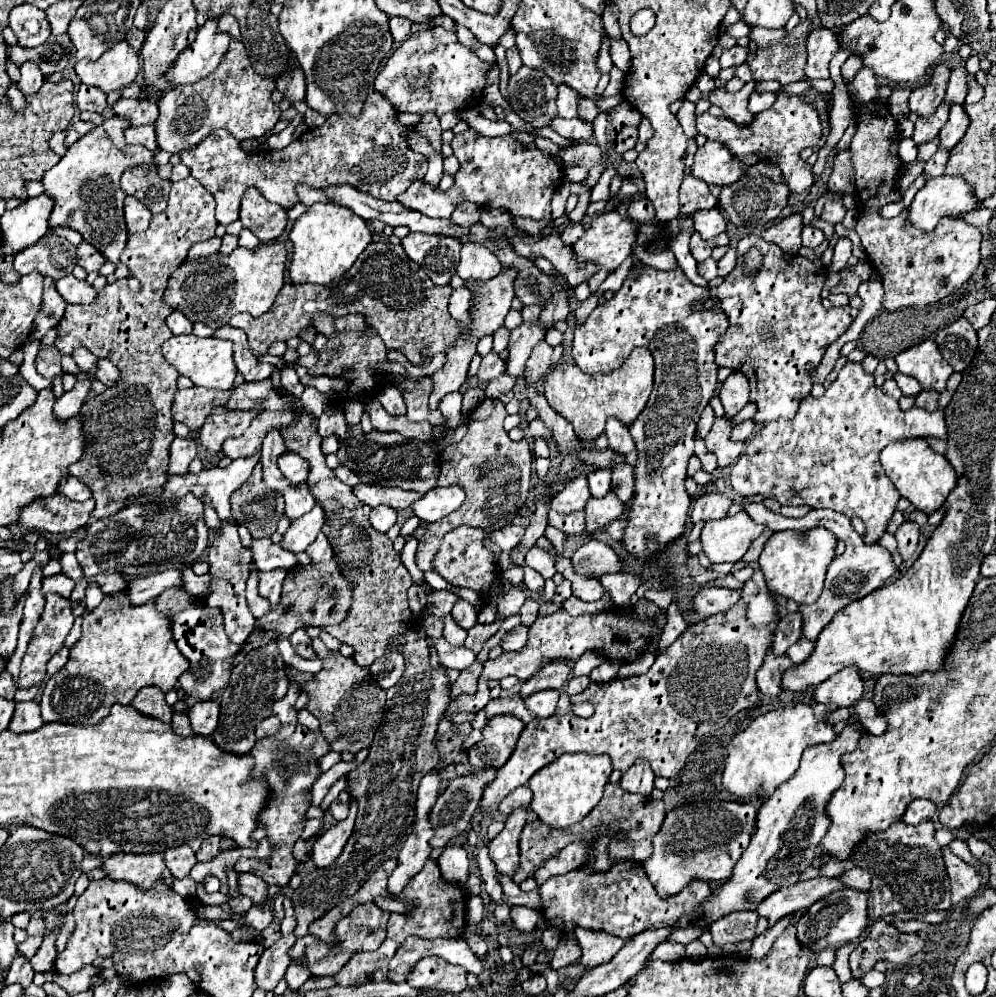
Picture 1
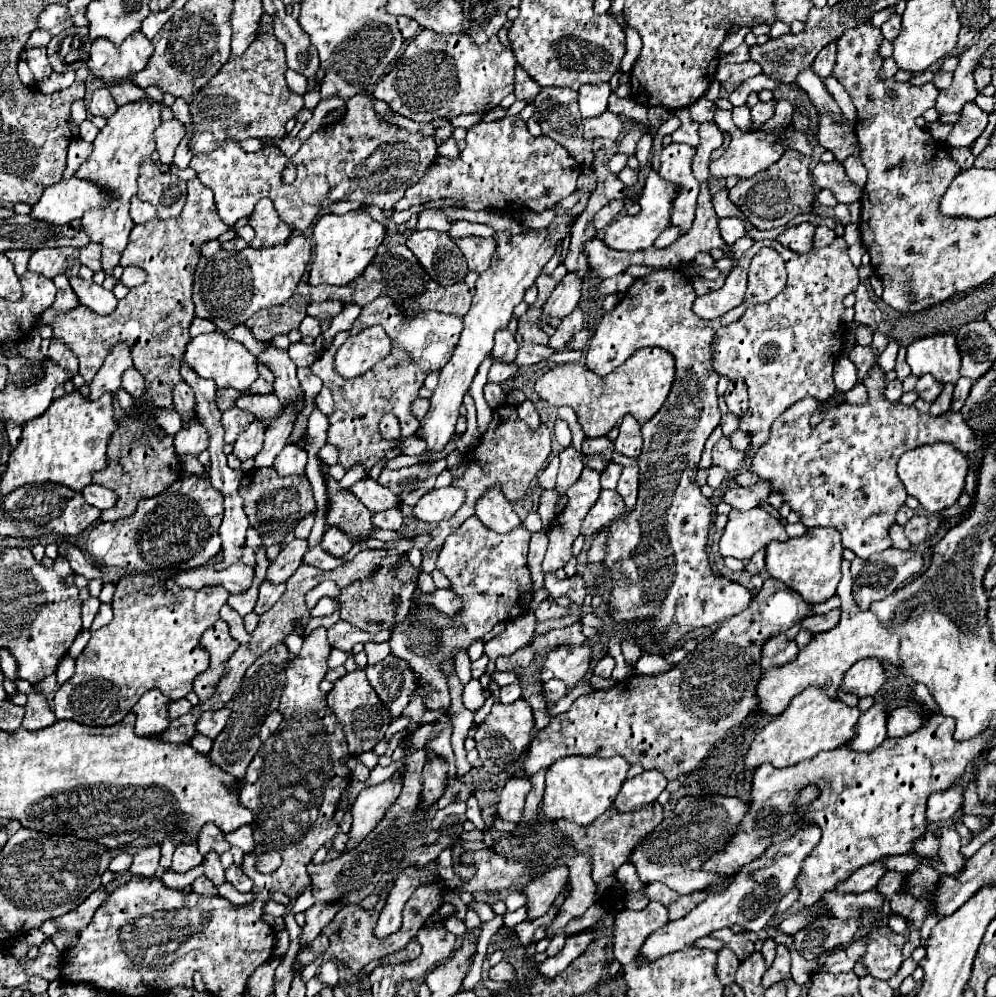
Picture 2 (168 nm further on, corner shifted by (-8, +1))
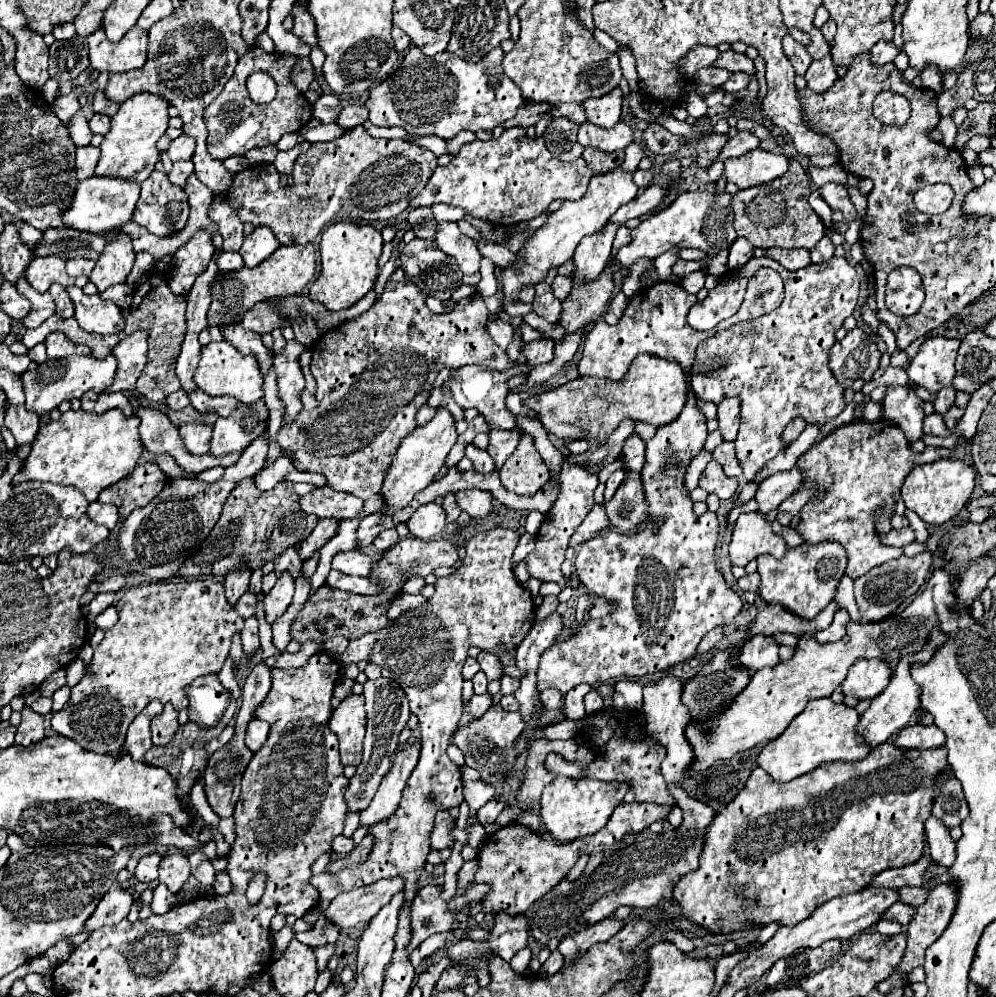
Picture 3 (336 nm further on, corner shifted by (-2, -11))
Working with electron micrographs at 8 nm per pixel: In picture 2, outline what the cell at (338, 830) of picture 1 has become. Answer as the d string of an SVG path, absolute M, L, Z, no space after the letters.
M399 769L397 775L393 775L389 781L363 789L359 793L359 797L355 799L355 803L351 807L353 825L351 825L349 841L347 841L347 847L343 849L343 853L353 849L353 845L361 843L363 837L369 835L373 831L373 827L381 821L387 807L397 799L397 795L401 791L401 775L403 773Z

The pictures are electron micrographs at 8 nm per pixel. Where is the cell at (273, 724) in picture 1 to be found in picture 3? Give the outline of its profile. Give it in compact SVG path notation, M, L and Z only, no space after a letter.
M253 719L249 725L247 725L247 733L245 733L245 745L255 753L265 741L267 741L267 735L269 735L269 725L265 721L259 721L259 719Z

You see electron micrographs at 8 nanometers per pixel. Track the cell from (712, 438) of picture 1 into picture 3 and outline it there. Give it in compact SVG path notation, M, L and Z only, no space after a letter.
M709 461L699 477L699 487L705 489L707 493L717 495L721 501L731 499L737 493L737 485L739 485L737 479L727 477L717 461Z

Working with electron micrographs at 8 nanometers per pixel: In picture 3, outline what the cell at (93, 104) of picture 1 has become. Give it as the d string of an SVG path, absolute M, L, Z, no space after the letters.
M93 115L93 119L89 121L89 127L93 133L99 133L99 135L105 135L109 131L109 119L105 115Z

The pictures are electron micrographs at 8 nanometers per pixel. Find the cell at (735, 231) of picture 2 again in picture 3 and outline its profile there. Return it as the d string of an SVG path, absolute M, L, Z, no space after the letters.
M737 237L735 243L731 245L731 251L729 251L729 267L731 269L743 267L753 257L753 251L755 251L755 247L747 239Z

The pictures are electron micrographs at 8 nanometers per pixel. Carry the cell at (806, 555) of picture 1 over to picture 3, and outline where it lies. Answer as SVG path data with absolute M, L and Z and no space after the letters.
M821 541L821 543L803 543L799 547L787 549L781 559L771 555L761 555L757 559L761 587L759 595L769 605L781 605L801 619L813 619L821 609L825 609L837 591L841 577L845 575L847 555L845 549L837 541Z

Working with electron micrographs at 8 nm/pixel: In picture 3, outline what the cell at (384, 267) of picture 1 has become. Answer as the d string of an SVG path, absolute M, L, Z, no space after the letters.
M259 303L253 305L245 315L243 315L243 325L245 329L253 329L257 333L271 333L271 329L281 327L283 321L289 321L285 317L281 317L275 309L269 307L269 303Z

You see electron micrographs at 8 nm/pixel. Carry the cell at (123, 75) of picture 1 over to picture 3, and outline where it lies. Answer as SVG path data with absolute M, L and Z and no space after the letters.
M137 25L125 33L119 43L111 43L99 27L89 41L89 59L91 67L99 73L123 73L131 69L141 69L147 61L147 31L139 29Z

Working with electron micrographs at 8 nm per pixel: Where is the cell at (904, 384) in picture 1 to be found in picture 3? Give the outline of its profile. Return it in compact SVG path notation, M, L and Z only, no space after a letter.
M947 387L947 389L941 389L939 393L937 393L937 399L935 399L935 403L933 403L933 407L935 407L935 413L939 413L939 415L945 415L953 405L955 405L955 389L953 387Z

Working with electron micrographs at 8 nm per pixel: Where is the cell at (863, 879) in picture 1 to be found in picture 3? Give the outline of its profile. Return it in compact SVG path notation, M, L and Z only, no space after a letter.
M903 887L899 889L899 895L901 895L901 901L907 903L907 905L913 905L913 907L919 907L923 905L923 901L927 899L927 889L923 887Z

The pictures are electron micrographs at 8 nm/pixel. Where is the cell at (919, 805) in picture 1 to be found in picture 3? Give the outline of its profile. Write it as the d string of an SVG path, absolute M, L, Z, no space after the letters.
M949 777L941 785L941 789L933 801L931 815L941 819L947 827L961 825L961 821L969 815L969 807L967 807L967 801L963 797L961 783L955 777Z

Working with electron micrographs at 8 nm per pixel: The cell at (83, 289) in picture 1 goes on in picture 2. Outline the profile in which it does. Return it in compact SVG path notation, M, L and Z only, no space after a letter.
M71 277L71 287L75 291L75 295L79 297L79 301L83 305L87 305L89 309L93 309L99 315L107 315L117 307L117 299L111 291L107 291L105 287L97 285L95 281L85 281L81 277Z

